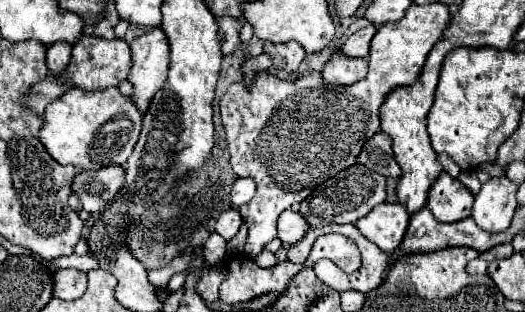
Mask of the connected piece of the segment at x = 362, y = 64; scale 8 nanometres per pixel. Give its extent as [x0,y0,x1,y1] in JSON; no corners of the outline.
[321,53,367,85]

